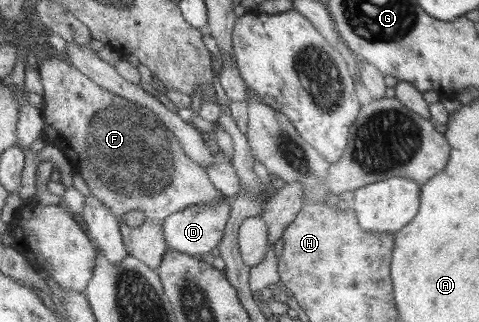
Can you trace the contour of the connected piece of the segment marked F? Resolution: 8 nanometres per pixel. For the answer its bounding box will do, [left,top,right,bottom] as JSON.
[37,56,226,270]

